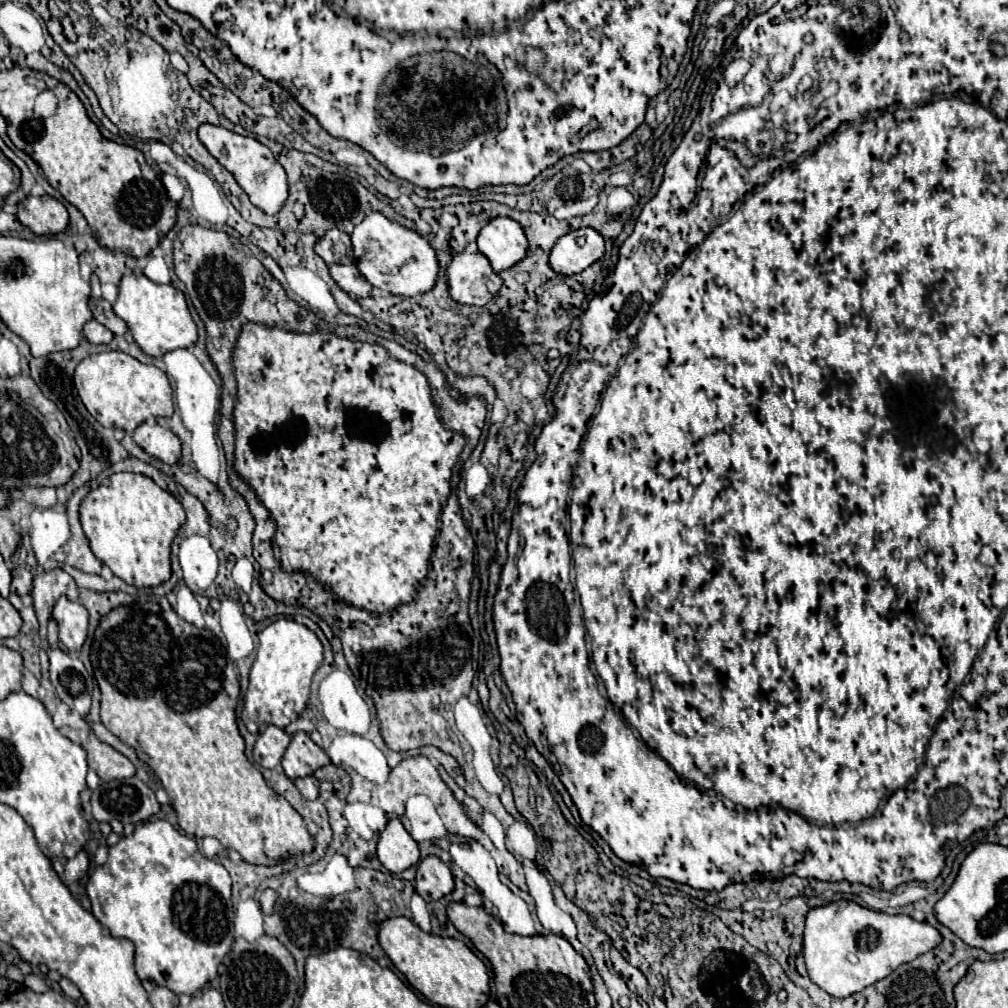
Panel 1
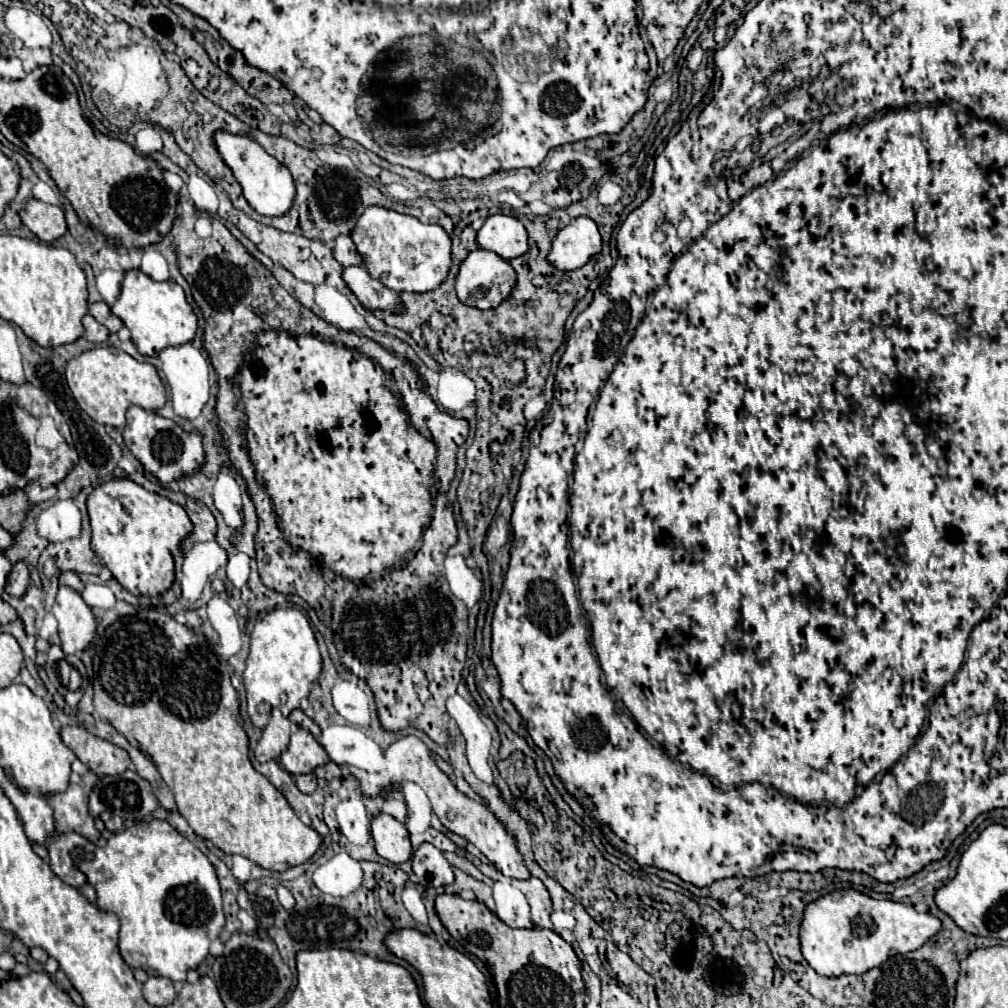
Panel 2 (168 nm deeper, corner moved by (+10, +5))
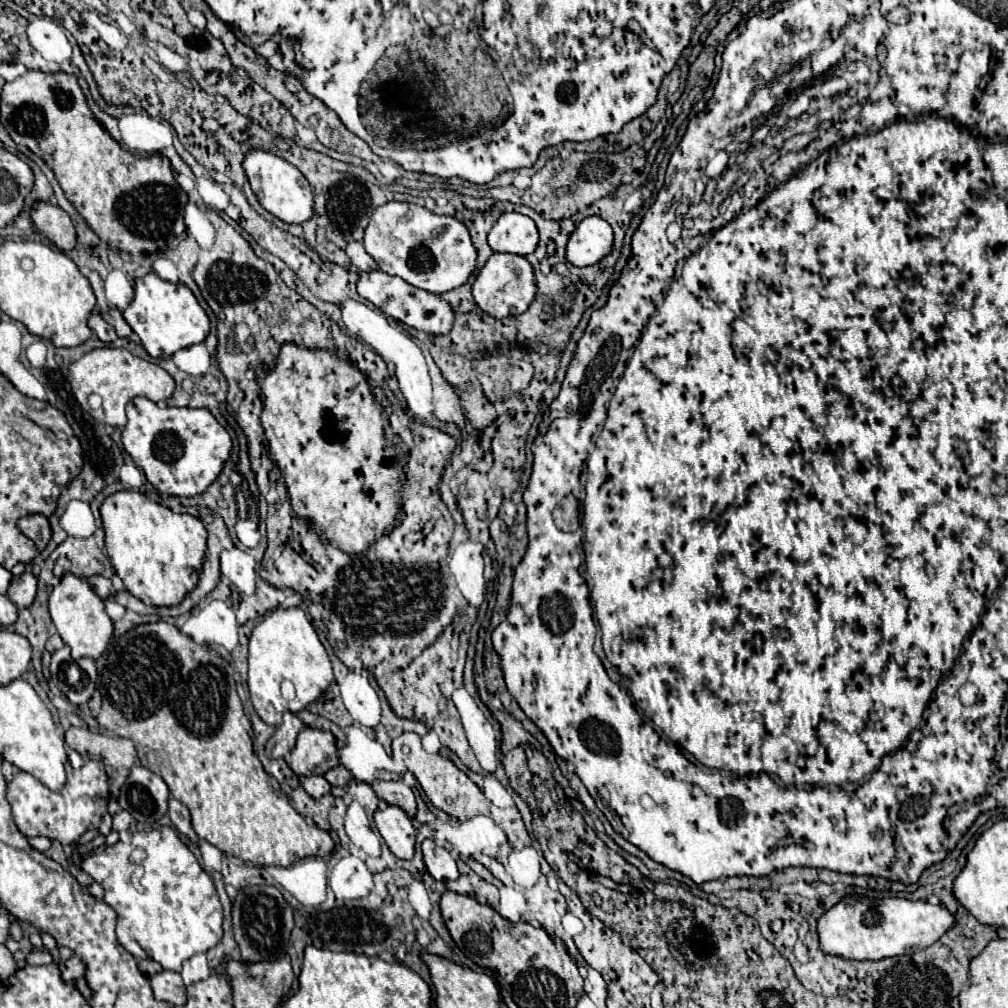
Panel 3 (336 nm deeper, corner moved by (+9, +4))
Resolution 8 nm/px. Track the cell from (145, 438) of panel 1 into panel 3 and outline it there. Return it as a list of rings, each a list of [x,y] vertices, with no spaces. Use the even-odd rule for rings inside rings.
[[[135,397],[127,403],[127,425],[123,429],[123,447],[131,455],[133,463],[143,469],[147,481],[161,493],[175,497],[201,495],[211,483],[217,481],[225,463],[231,457],[233,441],[227,429],[211,415],[209,409],[193,407],[169,407],[149,401],[147,397]]]

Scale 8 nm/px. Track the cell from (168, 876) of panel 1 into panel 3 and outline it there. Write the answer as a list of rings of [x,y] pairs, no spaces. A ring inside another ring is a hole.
[[[171,827],[135,833],[131,843],[119,841],[85,857],[81,867],[103,885],[103,899],[117,913],[117,941],[133,957],[155,959],[179,973],[185,959],[219,943],[223,909],[213,881]]]

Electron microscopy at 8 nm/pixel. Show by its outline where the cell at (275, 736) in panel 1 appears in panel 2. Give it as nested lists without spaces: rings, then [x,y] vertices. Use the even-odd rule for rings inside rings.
[[[274,708],[270,722],[266,724],[266,728],[256,744],[256,750],[254,750],[256,760],[258,762],[276,760],[286,750],[290,734],[292,734],[292,722],[288,718],[284,718],[278,708]]]

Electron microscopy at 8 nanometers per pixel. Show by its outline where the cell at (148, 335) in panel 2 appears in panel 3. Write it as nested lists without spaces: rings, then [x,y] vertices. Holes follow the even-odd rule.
[[[155,273],[135,279],[135,297],[123,311],[125,321],[139,335],[145,351],[151,357],[169,359],[175,351],[185,349],[195,343],[203,343],[209,335],[209,317],[205,309],[197,303],[191,289],[183,283],[167,283]]]

